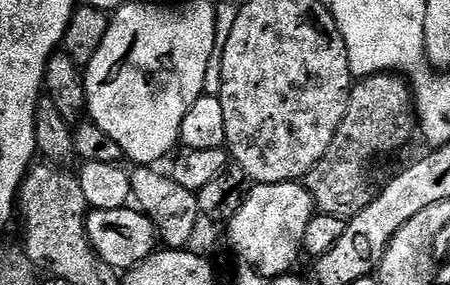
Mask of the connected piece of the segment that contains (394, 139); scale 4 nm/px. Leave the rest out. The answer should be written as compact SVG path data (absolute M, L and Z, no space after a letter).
M395 72L361 78L350 90L348 111L340 127L336 127L332 147L328 147L326 157L304 179L317 212L343 219L360 215L376 196L376 188L370 182L374 160L404 148L413 133L416 133L416 102L409 80Z

